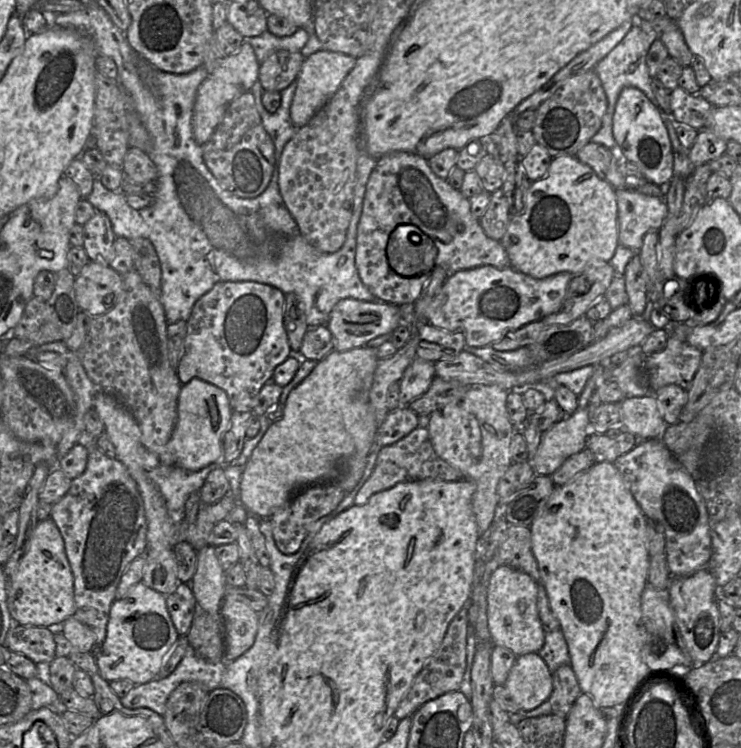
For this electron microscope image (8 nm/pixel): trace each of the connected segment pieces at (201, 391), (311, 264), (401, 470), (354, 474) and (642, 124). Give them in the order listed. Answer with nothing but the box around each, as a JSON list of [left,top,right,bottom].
[[168,378,232,471],[51,2,385,327],[354,427,465,505],[238,346,378,519],[613,87,673,188]]

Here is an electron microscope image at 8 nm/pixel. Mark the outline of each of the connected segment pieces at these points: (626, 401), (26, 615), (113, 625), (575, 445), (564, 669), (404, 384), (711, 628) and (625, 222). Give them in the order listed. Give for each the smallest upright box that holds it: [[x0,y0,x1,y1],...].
[[619,394,668,440],[7,517,74,628],[95,581,179,685],[532,408,589,476],[547,665,582,719],[400,357,435,405],[668,569,720,667],[616,189,667,251]]

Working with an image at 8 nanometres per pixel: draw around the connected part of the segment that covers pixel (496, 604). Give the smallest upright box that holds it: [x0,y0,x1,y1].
[487,565,545,656]

